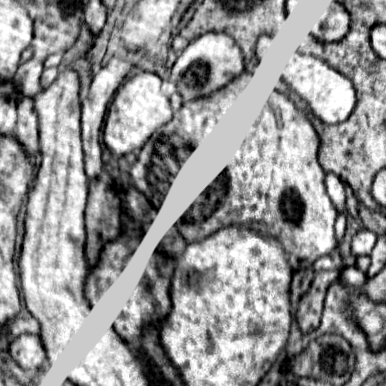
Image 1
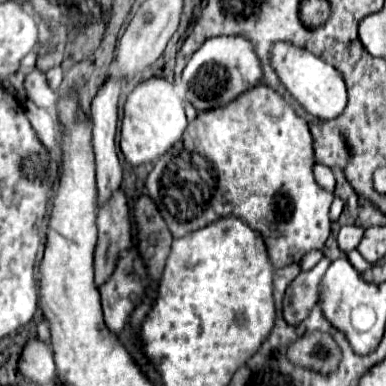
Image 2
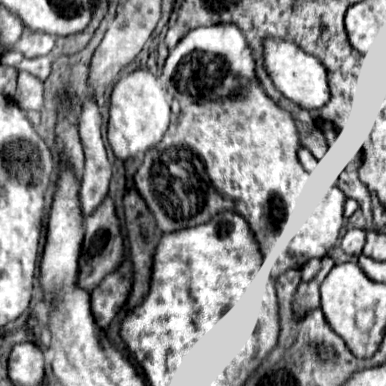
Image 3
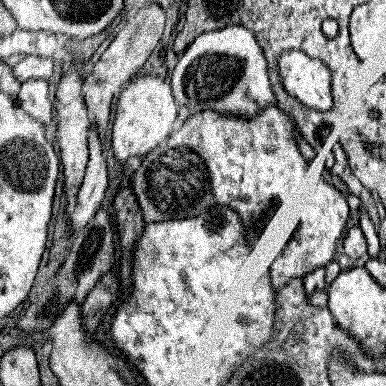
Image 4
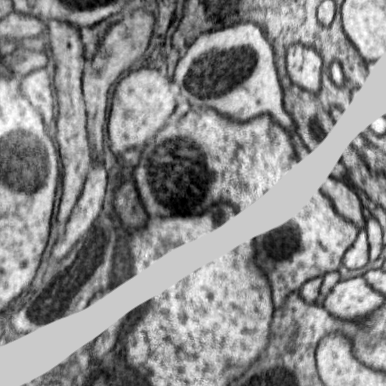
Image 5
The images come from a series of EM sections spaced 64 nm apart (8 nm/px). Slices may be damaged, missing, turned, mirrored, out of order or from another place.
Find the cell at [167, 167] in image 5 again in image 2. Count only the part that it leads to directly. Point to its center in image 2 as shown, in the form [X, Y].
[254, 160]

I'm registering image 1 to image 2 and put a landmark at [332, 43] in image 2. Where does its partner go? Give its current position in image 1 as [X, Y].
[343, 50]

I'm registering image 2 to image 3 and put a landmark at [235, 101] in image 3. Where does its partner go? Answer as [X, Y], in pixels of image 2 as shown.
[252, 111]

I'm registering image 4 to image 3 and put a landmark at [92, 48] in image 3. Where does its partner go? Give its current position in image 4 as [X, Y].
[100, 53]

